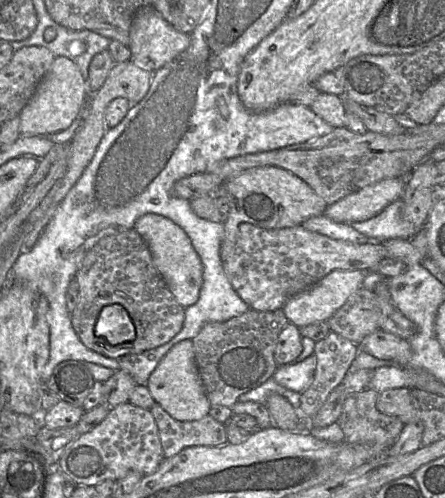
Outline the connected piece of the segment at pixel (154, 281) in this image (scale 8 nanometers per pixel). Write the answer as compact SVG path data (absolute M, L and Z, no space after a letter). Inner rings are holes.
M135 228L101 238L88 251L76 273L79 301L71 313L72 326L81 342L90 350L119 362L129 354L157 348L175 337L185 321L185 308L175 299L157 271L149 246ZM122 305L136 329L133 342L113 346L95 336L95 325L103 307Z

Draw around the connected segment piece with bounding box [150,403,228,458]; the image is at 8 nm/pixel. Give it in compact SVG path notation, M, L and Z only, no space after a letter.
M160 404L150 409L158 427L165 458L170 458L191 446L223 446L228 443L226 425L210 414L200 420L179 421L172 418Z

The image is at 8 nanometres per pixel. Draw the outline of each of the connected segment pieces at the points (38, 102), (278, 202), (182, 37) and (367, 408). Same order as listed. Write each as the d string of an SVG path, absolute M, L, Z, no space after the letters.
M56 57L37 89L19 114L21 135L45 136L67 129L86 104L87 81L78 66L66 57Z
M262 166L246 170L229 178L217 190L215 196L224 196L230 203L230 211L224 224L221 246L222 261L228 260L237 238L239 225L248 222L266 230L290 228L302 225L315 216L321 216L327 207L311 187L293 173L276 166Z
M144 6L136 12L130 27L129 49L130 61L139 68L154 73L185 51L189 44L189 34L173 28L154 8Z
M370 388L347 396L337 420L345 442L390 447L400 436L405 424L377 409L378 396Z

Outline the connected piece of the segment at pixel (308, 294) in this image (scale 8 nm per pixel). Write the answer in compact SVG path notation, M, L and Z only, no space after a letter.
M334 270L312 287L290 298L282 307L289 323L298 328L316 322L327 322L340 309L348 298L363 287L366 272L357 270Z

